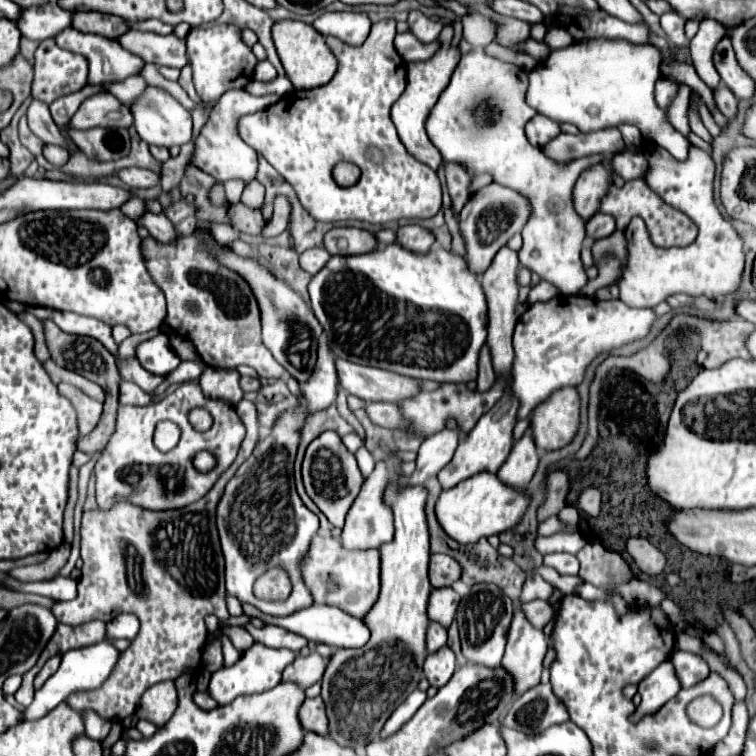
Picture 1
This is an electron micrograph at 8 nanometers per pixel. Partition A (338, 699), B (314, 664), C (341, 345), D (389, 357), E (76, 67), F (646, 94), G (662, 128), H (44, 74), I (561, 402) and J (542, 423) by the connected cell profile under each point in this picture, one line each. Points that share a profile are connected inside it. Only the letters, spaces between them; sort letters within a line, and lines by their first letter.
A
B
C D
E H
F G
I J

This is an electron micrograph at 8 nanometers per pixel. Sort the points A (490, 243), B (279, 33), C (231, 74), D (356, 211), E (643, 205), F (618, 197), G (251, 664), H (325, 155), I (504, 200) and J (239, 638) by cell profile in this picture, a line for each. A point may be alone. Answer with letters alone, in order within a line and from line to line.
A I
B
C
D H
E F
G
J

